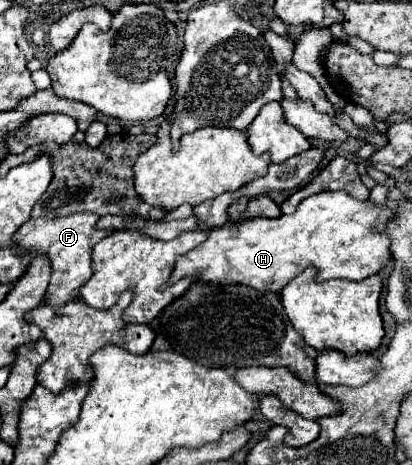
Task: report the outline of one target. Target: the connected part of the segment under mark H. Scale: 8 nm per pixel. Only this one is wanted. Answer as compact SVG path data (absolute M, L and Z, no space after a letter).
M321 191L301 201L293 215L277 219L255 217L237 225L213 227L203 245L179 257L171 281L197 273L207 283L245 283L259 291L281 291L307 265L315 265L319 279L363 281L379 273L391 261L391 237L387 225L395 219L395 205L377 205L371 199L355 199L345 191Z

